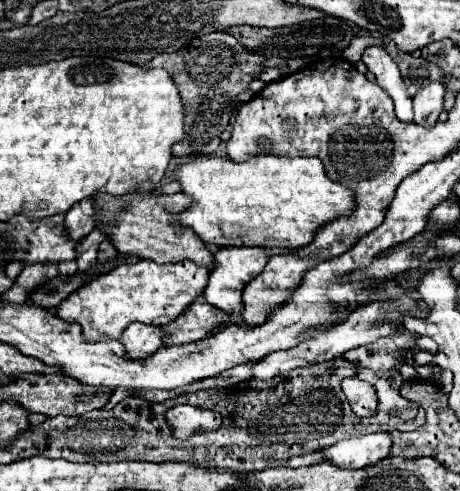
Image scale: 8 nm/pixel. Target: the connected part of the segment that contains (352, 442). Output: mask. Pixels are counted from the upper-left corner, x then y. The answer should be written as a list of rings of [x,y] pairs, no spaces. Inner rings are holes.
[[[372,433],[338,441],[336,445],[324,449],[324,457],[326,461],[338,463],[340,467],[362,469],[370,463],[386,459],[390,455],[390,449],[392,449],[390,433]]]

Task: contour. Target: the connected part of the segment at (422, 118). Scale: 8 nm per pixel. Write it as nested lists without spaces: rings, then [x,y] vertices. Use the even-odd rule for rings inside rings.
[[[430,83],[430,87],[422,87],[414,97],[414,123],[422,127],[434,127],[444,103],[444,87],[442,83]]]

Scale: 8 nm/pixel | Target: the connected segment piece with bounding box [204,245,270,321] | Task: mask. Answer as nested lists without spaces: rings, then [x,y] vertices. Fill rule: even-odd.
[[[222,247],[216,253],[216,269],[210,273],[210,281],[204,289],[204,297],[208,299],[210,305],[224,309],[226,313],[232,315],[232,321],[238,319],[242,311],[242,289],[246,287],[248,281],[252,281],[256,275],[262,273],[264,265],[268,263],[270,255],[266,253],[264,247]]]

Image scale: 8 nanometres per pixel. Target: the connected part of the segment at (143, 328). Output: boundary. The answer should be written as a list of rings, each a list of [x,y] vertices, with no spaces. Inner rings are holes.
[[[130,323],[120,341],[126,347],[126,357],[130,359],[144,359],[150,357],[156,349],[160,349],[164,331],[160,331],[154,325],[144,325],[144,323]]]

